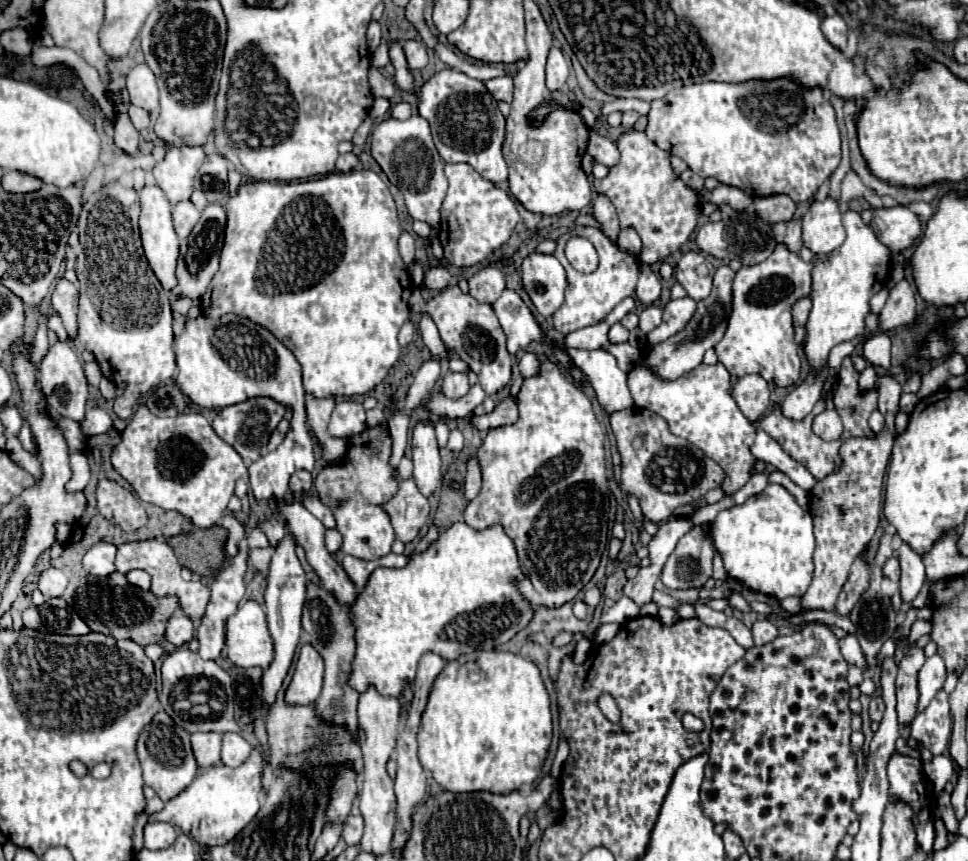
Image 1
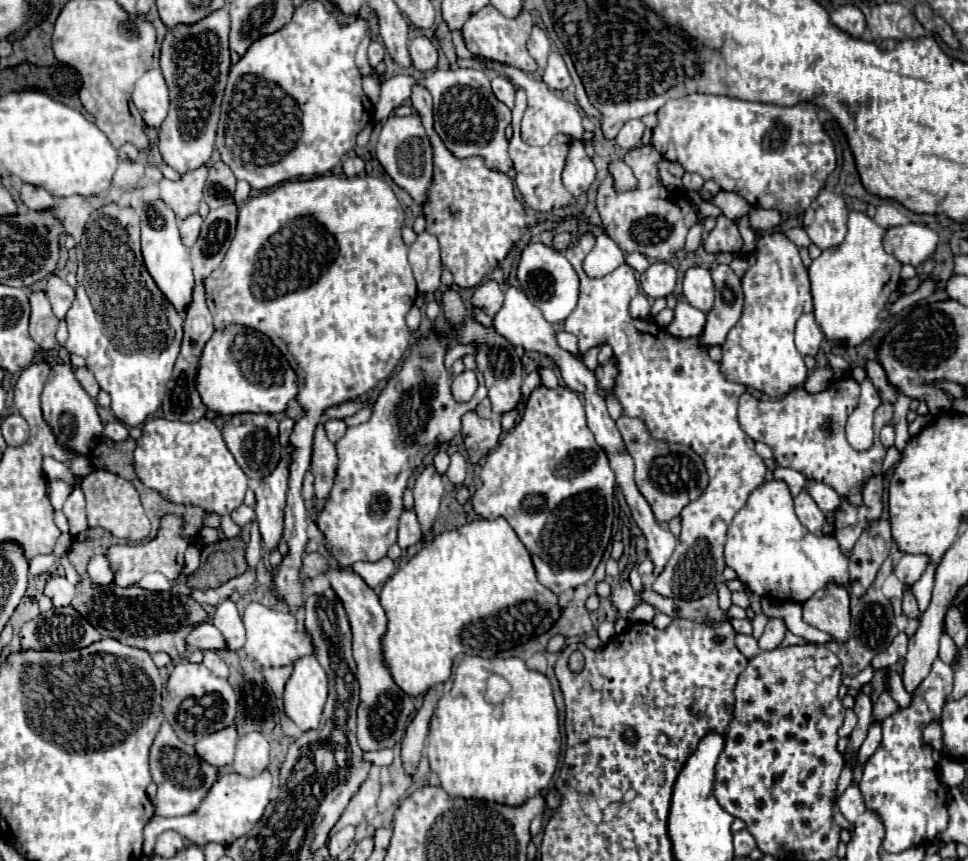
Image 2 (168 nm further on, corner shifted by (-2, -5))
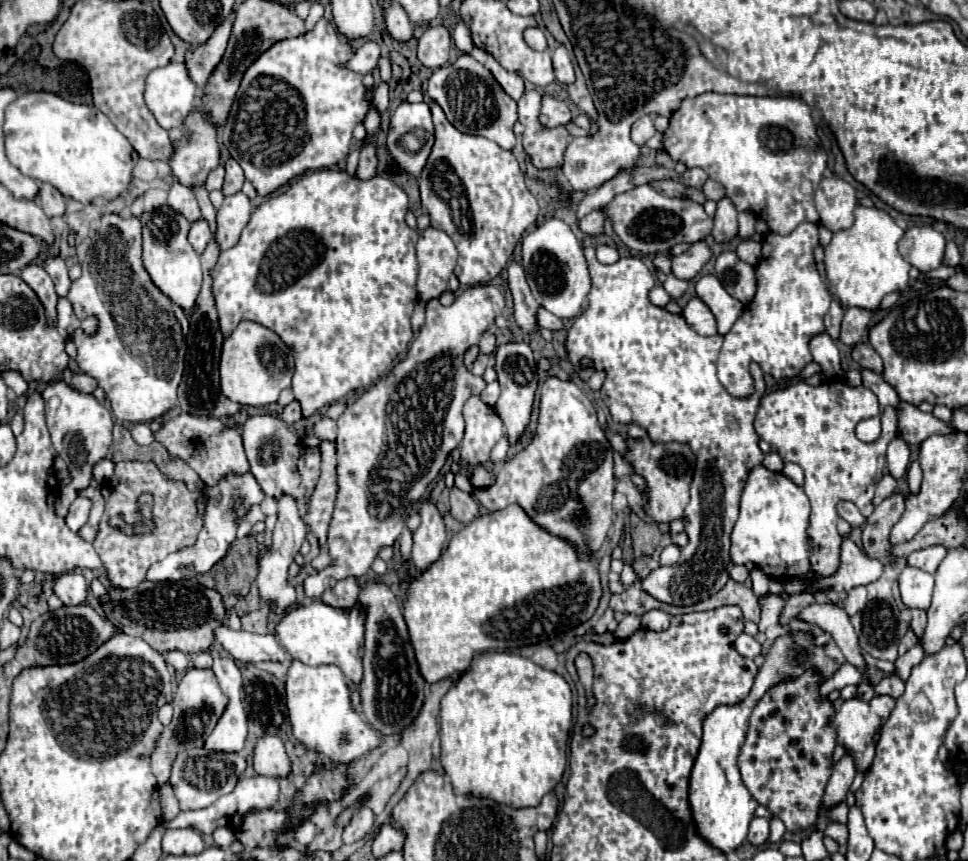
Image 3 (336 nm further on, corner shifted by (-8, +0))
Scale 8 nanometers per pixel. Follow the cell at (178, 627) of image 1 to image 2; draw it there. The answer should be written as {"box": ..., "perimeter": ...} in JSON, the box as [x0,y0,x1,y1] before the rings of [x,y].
{"box":[188,622,230,650],"perimeter":[[[202,622],[196,630],[192,630],[188,636],[188,646],[196,646],[198,650],[230,650],[222,632],[210,622]]]}

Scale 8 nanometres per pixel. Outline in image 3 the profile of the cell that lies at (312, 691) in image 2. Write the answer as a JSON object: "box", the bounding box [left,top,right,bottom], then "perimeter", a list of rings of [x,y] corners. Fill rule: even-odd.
{"box":[286,661,380,763],"perimeter":[[[294,661],[286,675],[286,707],[292,723],[292,733],[308,749],[322,751],[336,763],[352,763],[380,747],[380,735],[370,729],[352,705],[350,689],[346,685],[344,673],[336,665],[318,665],[310,667],[302,661]],[[346,731],[348,741],[340,741],[340,735]]]}

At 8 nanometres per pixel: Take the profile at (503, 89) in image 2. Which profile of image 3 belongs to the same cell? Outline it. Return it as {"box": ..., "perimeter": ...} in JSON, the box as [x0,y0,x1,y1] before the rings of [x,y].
{"box":[470,47,524,101],"perimeter":[[[474,47],[470,55],[472,55],[478,63],[482,63],[482,65],[494,75],[494,79],[500,83],[500,87],[502,87],[514,101],[518,101],[518,99],[522,97],[522,93],[524,93],[524,81],[522,81],[522,77],[520,77],[518,73],[506,71],[492,55],[488,55],[486,51],[478,47]]]}

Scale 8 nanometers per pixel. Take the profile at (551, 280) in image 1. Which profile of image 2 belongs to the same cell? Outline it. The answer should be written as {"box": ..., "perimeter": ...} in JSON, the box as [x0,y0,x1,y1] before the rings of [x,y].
{"box":[518,242,580,324],"perimeter":[[[530,242],[522,250],[518,262],[518,282],[522,286],[522,292],[528,296],[528,300],[542,310],[544,318],[550,324],[562,324],[576,308],[580,294],[578,274],[572,268],[572,264],[566,260],[566,256],[558,252],[554,246],[546,246],[542,242]]]}

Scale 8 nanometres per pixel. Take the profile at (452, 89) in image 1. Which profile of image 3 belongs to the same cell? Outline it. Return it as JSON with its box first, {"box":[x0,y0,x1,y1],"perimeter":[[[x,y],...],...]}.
{"box":[428,55,518,151],"perimeter":[[[460,55],[452,65],[438,67],[428,81],[428,95],[444,109],[446,117],[452,121],[454,127],[458,127],[458,131],[482,135],[498,143],[506,151],[514,149],[516,137],[512,133],[512,127],[518,119],[516,101],[504,93],[492,73],[486,71],[470,55]]]}

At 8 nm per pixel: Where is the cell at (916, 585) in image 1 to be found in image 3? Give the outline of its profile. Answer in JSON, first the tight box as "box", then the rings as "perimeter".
{"box":[910,609,926,637],"perimeter":[[[912,609],[912,623],[910,627],[914,629],[914,633],[920,637],[924,627],[926,627],[926,611],[924,609]]]}

